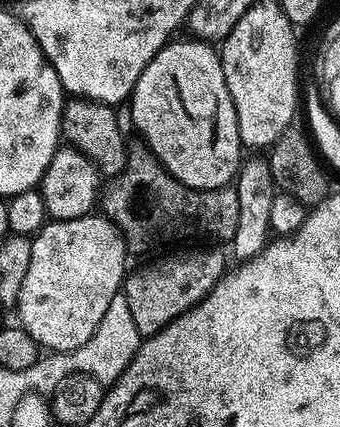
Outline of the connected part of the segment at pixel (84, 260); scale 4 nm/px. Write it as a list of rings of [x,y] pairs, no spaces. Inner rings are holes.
[[[95,215],[51,220],[31,240],[31,261],[17,313],[18,323],[40,349],[72,352],[85,346],[93,338],[93,330],[97,330],[109,302],[124,287],[129,272],[125,236],[114,219]]]

